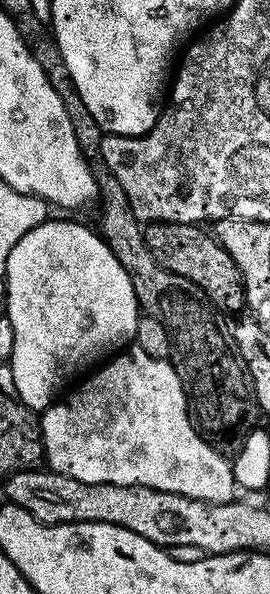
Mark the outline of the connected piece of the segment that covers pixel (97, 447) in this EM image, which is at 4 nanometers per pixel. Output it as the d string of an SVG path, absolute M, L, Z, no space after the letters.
M131 344L125 351L111 356L105 364L95 368L93 372L89 374L91 377L88 378L83 385L76 386L66 398L63 396L61 399L51 403L48 408L41 410L40 424L42 426L42 451L45 464L49 466L53 472L63 473L72 479L80 479L84 483L143 485L144 487L159 489L160 491L179 493L185 497L200 499L201 501L207 501L213 505L235 500L236 486L231 462L227 460L223 454L218 453L211 447L209 443L202 438L202 434L198 432L195 422L192 420L191 410L188 408L188 393L184 388L183 378L180 376L179 370L177 368L174 370L170 364L171 362L169 360L161 361L160 359L152 359L152 355L147 355L138 345Z

